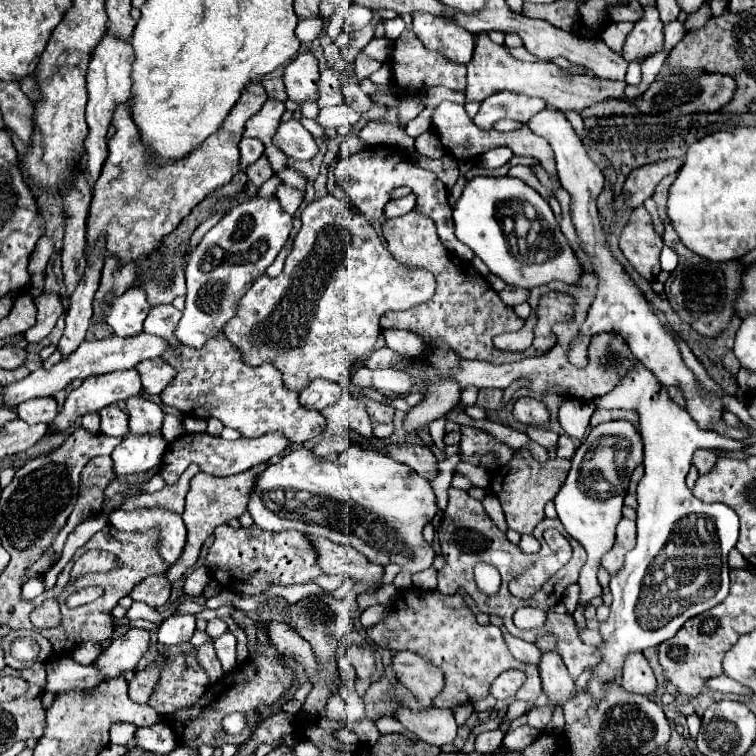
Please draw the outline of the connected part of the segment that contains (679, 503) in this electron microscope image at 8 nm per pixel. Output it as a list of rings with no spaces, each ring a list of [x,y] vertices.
[[[636,362],[634,368],[626,372],[626,376],[616,384],[612,392],[608,392],[602,398],[596,398],[594,404],[598,408],[624,408],[638,412],[640,416],[638,428],[644,442],[644,470],[646,470],[644,478],[638,484],[638,510],[636,510],[638,542],[634,550],[626,554],[626,562],[620,574],[616,574],[610,582],[614,600],[610,606],[610,618],[604,624],[600,624],[600,634],[604,638],[604,644],[598,646],[598,650],[602,652],[602,662],[596,664],[596,670],[588,682],[588,690],[596,698],[602,698],[602,684],[614,680],[616,672],[622,668],[624,658],[630,650],[646,650],[662,644],[664,640],[672,638],[686,620],[714,608],[728,596],[728,572],[730,572],[728,552],[730,548],[734,548],[738,540],[738,514],[726,504],[706,504],[698,500],[686,486],[686,474],[690,470],[692,454],[698,448],[718,446],[724,450],[744,450],[748,444],[720,436],[716,432],[700,430],[698,424],[690,420],[690,414],[668,396],[668,390],[640,362]]]

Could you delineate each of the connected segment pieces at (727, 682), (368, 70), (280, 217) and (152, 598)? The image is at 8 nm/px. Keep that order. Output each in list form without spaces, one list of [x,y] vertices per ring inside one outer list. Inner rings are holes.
[[[714,676],[712,680],[706,680],[706,686],[714,692],[722,692],[722,694],[750,694],[750,690],[746,690],[742,684],[736,684],[734,680],[726,678],[726,676]]]
[[[358,52],[354,58],[354,72],[358,78],[368,78],[372,72],[376,72],[382,66],[382,62],[366,56],[364,52]]]
[[[256,194],[256,196],[248,198],[246,202],[228,210],[224,214],[224,218],[212,230],[206,232],[206,236],[200,240],[200,244],[194,248],[194,252],[188,258],[188,266],[186,266],[186,308],[182,312],[178,328],[176,328],[176,340],[186,344],[186,346],[198,348],[198,346],[204,344],[204,340],[208,340],[216,332],[222,332],[224,324],[236,314],[238,300],[248,292],[252,282],[258,276],[262,276],[266,272],[266,268],[274,262],[278,252],[286,244],[290,230],[292,230],[292,216],[282,210],[282,206],[278,204],[276,198],[260,198]],[[210,246],[220,246],[224,250],[226,258],[208,260],[210,258]]]
[[[148,576],[146,580],[142,580],[138,586],[132,588],[130,598],[134,602],[144,602],[152,608],[160,608],[168,602],[170,598],[170,582],[166,582],[166,576]]]

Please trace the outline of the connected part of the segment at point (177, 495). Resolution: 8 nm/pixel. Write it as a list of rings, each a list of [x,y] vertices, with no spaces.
[[[190,466],[186,468],[186,472],[180,476],[178,484],[174,486],[164,486],[160,492],[154,494],[142,494],[136,498],[130,498],[122,508],[124,510],[132,510],[132,508],[150,508],[150,506],[166,506],[178,514],[184,512],[184,498],[188,492],[188,484],[192,480],[192,476],[196,476],[200,470],[198,466]]]

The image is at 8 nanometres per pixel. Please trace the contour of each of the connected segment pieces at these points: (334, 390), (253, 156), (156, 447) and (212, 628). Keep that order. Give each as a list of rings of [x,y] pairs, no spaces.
[[[314,380],[314,384],[306,386],[300,392],[300,404],[312,410],[324,410],[326,406],[334,404],[340,398],[340,394],[342,390],[338,384],[326,380]]]
[[[244,138],[240,142],[240,156],[242,156],[242,168],[248,168],[252,162],[256,162],[264,154],[264,144],[258,138]]]
[[[126,434],[124,440],[112,452],[112,468],[116,478],[126,478],[128,474],[150,470],[160,464],[160,458],[166,450],[166,440],[158,436],[132,436]]]
[[[212,618],[212,620],[208,620],[208,634],[210,634],[210,638],[214,640],[214,638],[218,638],[220,634],[224,634],[226,630],[228,630],[228,626],[226,626],[226,622],[224,620],[220,620],[220,618]]]

